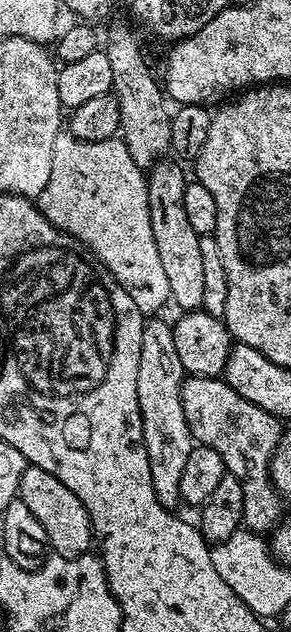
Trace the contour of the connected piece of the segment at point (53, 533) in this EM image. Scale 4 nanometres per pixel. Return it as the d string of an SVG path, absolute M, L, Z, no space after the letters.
M27 466L20 478L18 496L24 506L32 510L32 515L38 519L40 526L44 526L50 548L57 555L74 560L77 556L87 555L93 549L90 547L95 547L96 537L94 527L90 525L89 510L84 506L84 502L80 502L80 498L76 498L76 494L72 494L72 490L68 490L68 486L64 486L64 482L60 482L60 478L56 478L56 474L48 474L48 470Z

